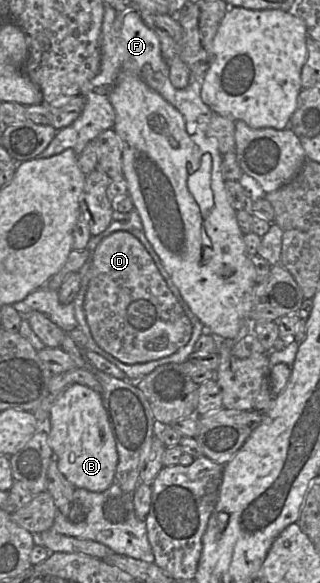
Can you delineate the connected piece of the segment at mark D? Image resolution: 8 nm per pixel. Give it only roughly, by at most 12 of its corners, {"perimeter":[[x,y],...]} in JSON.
{"perimeter":[[128,231],[92,253],[84,311],[125,364],[170,356],[193,330]]}

